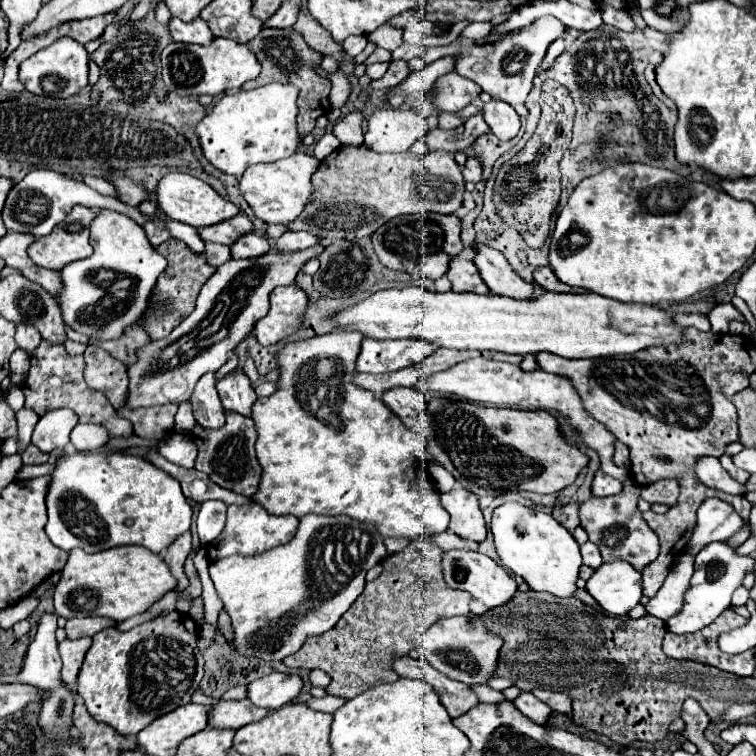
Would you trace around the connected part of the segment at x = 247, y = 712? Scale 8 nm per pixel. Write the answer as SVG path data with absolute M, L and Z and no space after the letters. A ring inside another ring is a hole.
M219 700L213 710L209 710L211 716L211 728L231 728L239 730L251 722L257 722L271 714L273 710L269 708L255 708L249 700L239 700L239 702L225 702Z

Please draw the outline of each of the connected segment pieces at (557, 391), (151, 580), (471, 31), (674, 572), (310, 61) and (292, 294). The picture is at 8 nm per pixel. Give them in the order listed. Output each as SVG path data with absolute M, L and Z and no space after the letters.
M475 358L467 360L461 364L455 364L447 370L441 370L437 374L431 374L427 378L421 378L415 386L423 396L439 394L455 394L461 400L475 402L475 404L487 404L487 406L499 406L499 408L519 408L519 410L545 410L545 408L557 408L563 416L569 418L569 422L577 428L581 440L599 452L601 456L601 470L605 474L611 474L619 482L625 482L629 478L629 472L613 464L613 442L615 436L597 420L591 420L587 412L583 412L583 402L579 396L575 396L575 390L571 388L571 382L563 376L547 374L543 370L533 370L533 372L523 372L519 366L507 364L507 362L495 362L495 360L485 360L485 358Z
M139 546L111 548L107 552L87 554L79 548L69 552L63 568L63 578L55 588L55 612L63 618L105 616L115 622L127 620L149 610L169 590L175 590L177 580L159 554L147 552Z
M473 22L463 30L463 38L479 40L479 38L485 38L491 30L493 30L493 22Z
M681 554L673 564L659 594L645 604L647 614L667 620L667 616L673 616L673 612L679 612L683 602L683 592L687 592L693 572L695 572L695 558L691 554Z
M263 28L259 32L259 36L255 40L251 40L249 48L255 52L259 64L263 66L261 74L247 82L243 86L243 90L251 90L255 86L263 86L263 84L269 84L269 82L283 82L283 84L293 84L301 90L299 94L299 116L297 116L297 126L299 126L299 134L305 136L309 134L313 128L315 128L315 120L319 116L325 116L329 110L331 110L331 104L329 104L329 90L331 90L331 84L327 78L321 78L317 72L315 72L315 64L321 62L321 54L311 50L307 46L307 42L303 40L303 36L295 30L271 30L271 28Z
M291 284L291 286L279 286L275 292L271 292L271 312L255 324L253 336L263 346L273 346L287 336L291 336L295 330L303 328L303 316L307 310L309 298L307 294Z

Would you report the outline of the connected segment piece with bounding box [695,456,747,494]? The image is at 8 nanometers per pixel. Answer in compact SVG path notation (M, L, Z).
M701 458L695 464L695 474L703 484L709 484L711 488L723 490L727 494L747 494L745 484L739 484L737 480L733 480L727 470L719 464L717 458Z

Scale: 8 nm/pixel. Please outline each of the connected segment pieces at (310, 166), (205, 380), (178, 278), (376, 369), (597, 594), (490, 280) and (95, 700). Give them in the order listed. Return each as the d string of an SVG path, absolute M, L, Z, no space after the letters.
M297 152L287 160L277 160L271 164L255 164L247 168L245 174L241 176L239 190L245 202L253 208L257 218L261 218L267 224L289 224L311 202L311 194L315 190L311 176L315 174L317 166L319 166L319 160L303 152Z
M207 374L199 380L195 386L195 392L191 396L191 406L193 406L193 416L197 424L205 430L217 430L225 424L225 410L221 406L221 400L217 396L215 388L217 380L215 374Z
M167 240L161 246L157 246L157 252L161 256L165 256L165 260L169 262L165 272L159 276L159 280L155 282L155 288L149 296L149 306L147 312L143 314L143 318L139 320L139 324L145 328L145 332L149 334L151 340L161 340L165 336L171 334L171 330L175 326L179 326L193 310L195 310L195 300L197 294L201 290L201 286L213 276L215 268L207 264L205 256L195 256L187 244L183 244L181 240Z
M365 338L357 358L357 372L385 374L427 360L435 352L425 340L371 340Z
M615 560L603 564L587 580L585 590L597 600L597 604L613 614L625 616L641 600L641 572L635 572L631 564Z
M479 248L479 252L475 252L473 260L493 294L509 296L515 300L533 300L535 298L535 286L527 284L519 276L515 276L515 272L511 272L511 266L507 264L507 260L503 260L501 252L495 252L491 248Z
M177 610L129 632L105 628L95 634L77 682L89 714L121 736L137 736L157 716L189 704L203 678L203 654L197 650L197 640L197 622Z

